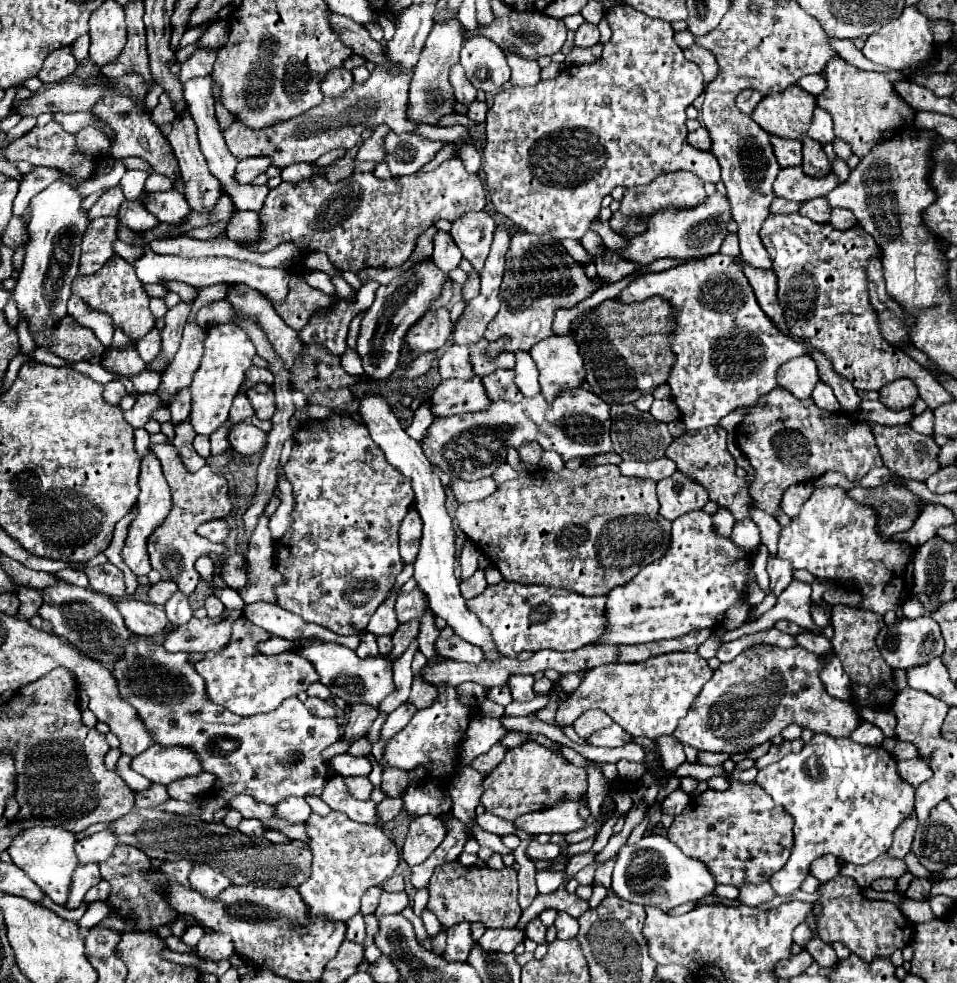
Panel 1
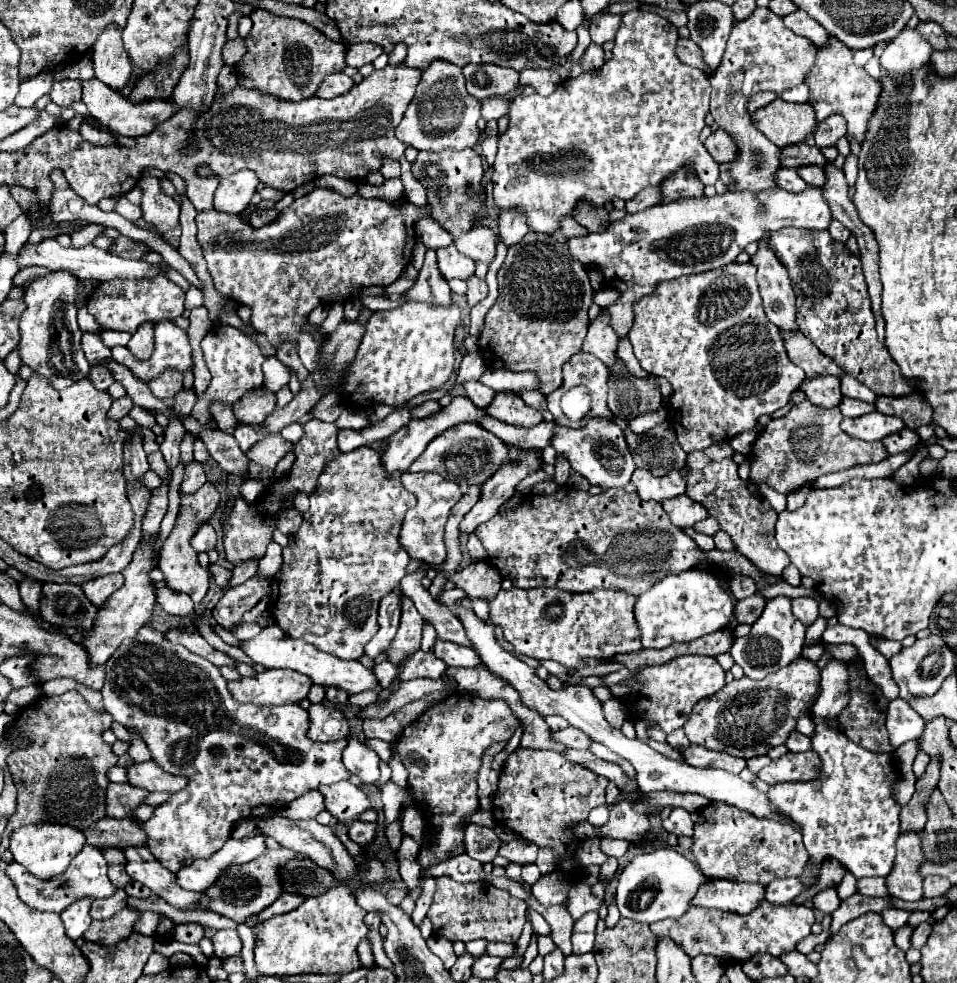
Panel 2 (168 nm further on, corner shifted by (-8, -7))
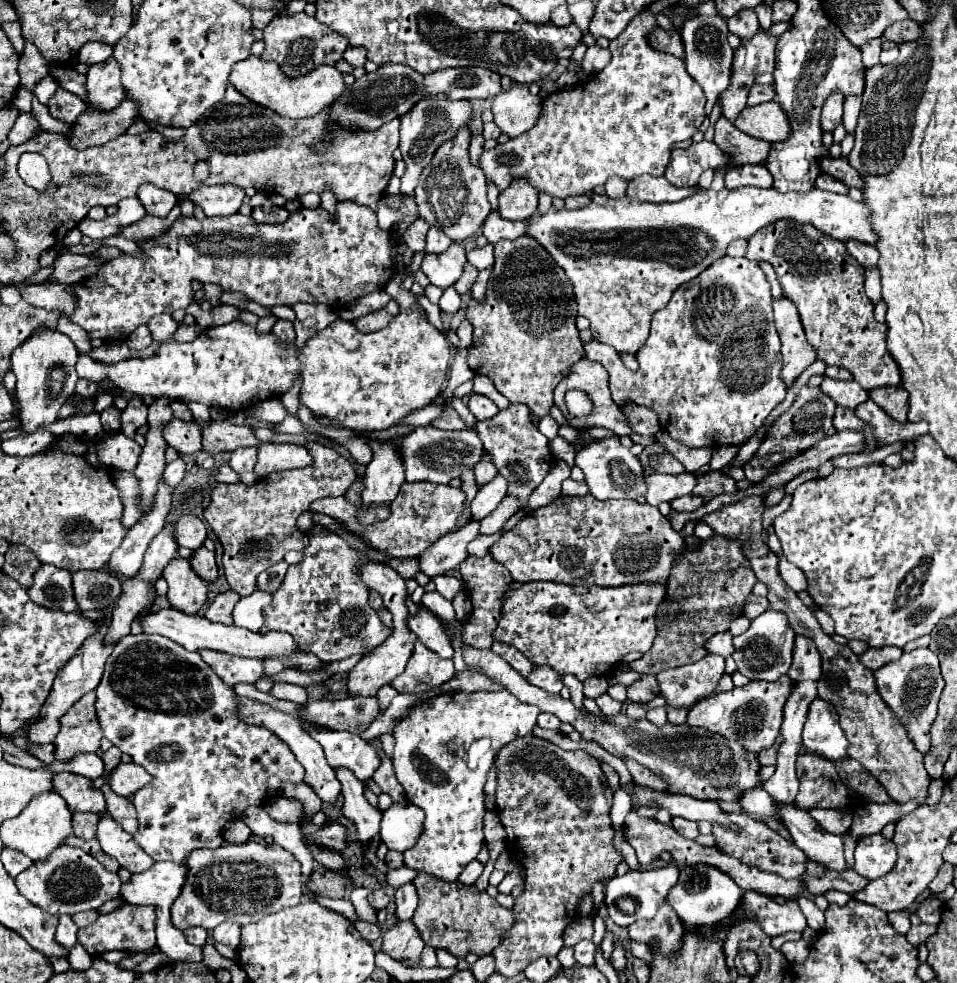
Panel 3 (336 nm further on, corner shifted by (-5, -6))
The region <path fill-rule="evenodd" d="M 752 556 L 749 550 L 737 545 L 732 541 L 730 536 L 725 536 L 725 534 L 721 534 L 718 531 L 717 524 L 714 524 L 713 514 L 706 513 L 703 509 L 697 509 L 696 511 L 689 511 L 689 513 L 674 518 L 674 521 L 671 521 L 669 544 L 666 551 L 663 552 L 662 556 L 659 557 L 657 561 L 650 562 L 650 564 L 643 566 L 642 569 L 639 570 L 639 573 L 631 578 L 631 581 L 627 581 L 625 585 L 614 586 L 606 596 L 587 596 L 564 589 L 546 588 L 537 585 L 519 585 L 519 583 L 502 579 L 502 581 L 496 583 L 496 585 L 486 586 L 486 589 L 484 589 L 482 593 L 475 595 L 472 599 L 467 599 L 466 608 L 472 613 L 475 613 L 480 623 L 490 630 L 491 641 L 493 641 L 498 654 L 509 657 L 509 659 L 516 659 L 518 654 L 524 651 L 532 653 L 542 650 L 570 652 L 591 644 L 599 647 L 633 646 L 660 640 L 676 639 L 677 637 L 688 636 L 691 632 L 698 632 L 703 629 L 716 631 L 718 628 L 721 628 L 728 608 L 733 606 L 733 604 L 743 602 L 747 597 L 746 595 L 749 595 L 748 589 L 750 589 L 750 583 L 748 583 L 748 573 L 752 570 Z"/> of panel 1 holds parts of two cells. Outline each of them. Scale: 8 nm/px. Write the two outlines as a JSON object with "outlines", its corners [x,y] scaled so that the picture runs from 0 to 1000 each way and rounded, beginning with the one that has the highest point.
{"outlines":[[[[728,518],[727,520],[720,520],[712,526],[704,527],[701,530],[701,544],[699,553],[696,561],[693,562],[692,566],[688,568],[687,571],[679,572],[679,574],[674,575],[668,580],[668,583],[659,588],[659,591],[655,591],[653,595],[642,596],[641,599],[633,605],[632,621],[630,629],[633,632],[633,637],[631,637],[631,643],[624,650],[620,656],[626,658],[641,658],[650,656],[667,656],[675,655],[678,653],[706,650],[707,648],[719,647],[722,643],[734,642],[735,640],[742,640],[745,642],[753,639],[754,634],[758,630],[759,622],[766,614],[774,613],[780,609],[780,605],[783,605],[782,599],[784,599],[784,593],[782,593],[782,583],[786,580],[786,563],[783,560],[770,554],[763,545],[758,545],[750,540],[749,533],[746,533],[745,523],[738,522],[735,518]]],[[[525,589],[518,595],[510,595],[504,603],[487,610],[487,619],[512,641],[513,652],[521,666],[539,670],[548,662],[560,664],[566,661],[596,663],[618,656],[631,643],[633,632],[630,629],[633,606],[613,606],[589,599],[571,598],[561,595],[542,595]]]]}

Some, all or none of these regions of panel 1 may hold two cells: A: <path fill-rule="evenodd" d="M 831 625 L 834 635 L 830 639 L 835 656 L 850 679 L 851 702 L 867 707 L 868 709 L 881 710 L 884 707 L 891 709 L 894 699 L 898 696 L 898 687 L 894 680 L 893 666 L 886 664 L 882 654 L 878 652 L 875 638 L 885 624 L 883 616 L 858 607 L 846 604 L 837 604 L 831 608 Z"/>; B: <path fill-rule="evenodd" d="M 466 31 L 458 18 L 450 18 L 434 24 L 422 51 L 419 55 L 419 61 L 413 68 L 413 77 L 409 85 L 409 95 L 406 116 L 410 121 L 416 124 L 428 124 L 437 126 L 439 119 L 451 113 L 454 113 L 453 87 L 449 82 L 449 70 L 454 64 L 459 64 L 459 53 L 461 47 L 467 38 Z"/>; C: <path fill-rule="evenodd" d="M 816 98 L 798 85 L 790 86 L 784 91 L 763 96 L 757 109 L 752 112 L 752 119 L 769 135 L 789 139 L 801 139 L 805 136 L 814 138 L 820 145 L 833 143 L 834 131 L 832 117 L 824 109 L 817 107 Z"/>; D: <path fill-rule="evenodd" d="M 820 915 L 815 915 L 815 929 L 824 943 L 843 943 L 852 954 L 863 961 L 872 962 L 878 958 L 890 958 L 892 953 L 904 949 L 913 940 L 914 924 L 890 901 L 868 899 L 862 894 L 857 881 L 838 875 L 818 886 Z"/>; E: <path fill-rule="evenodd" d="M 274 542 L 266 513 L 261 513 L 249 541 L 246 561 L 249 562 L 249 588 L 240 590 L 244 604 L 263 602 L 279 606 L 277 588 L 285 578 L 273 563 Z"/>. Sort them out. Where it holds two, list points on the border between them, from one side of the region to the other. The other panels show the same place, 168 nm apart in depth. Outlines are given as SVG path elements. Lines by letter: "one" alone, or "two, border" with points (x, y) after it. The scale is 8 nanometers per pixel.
A: one
B: one
C: two, border (817, 107), (813, 111), (812, 120), (807, 128), (807, 135)
D: one
E: one

